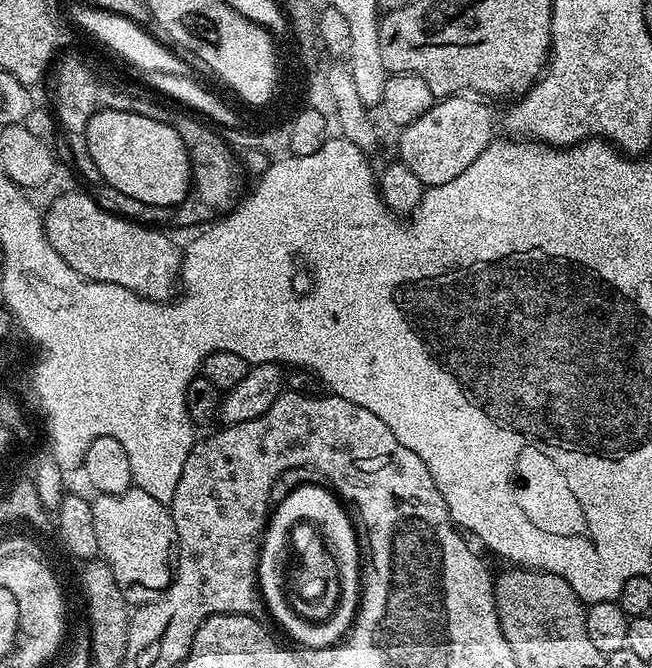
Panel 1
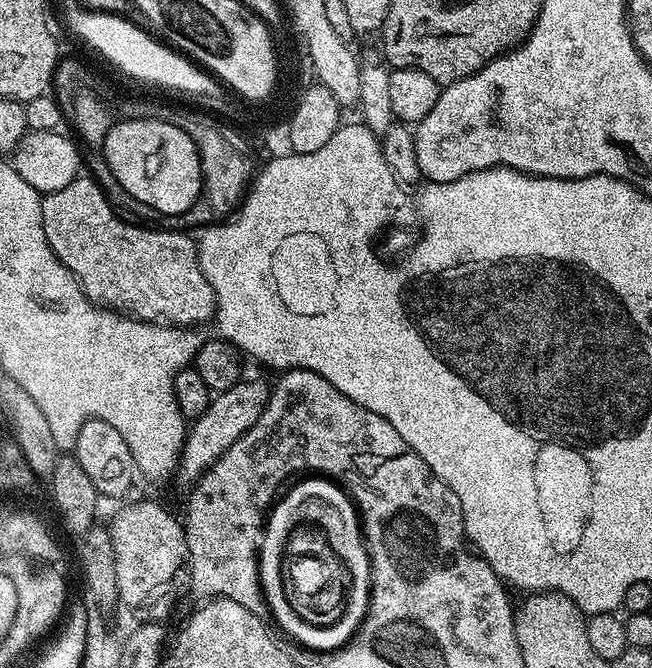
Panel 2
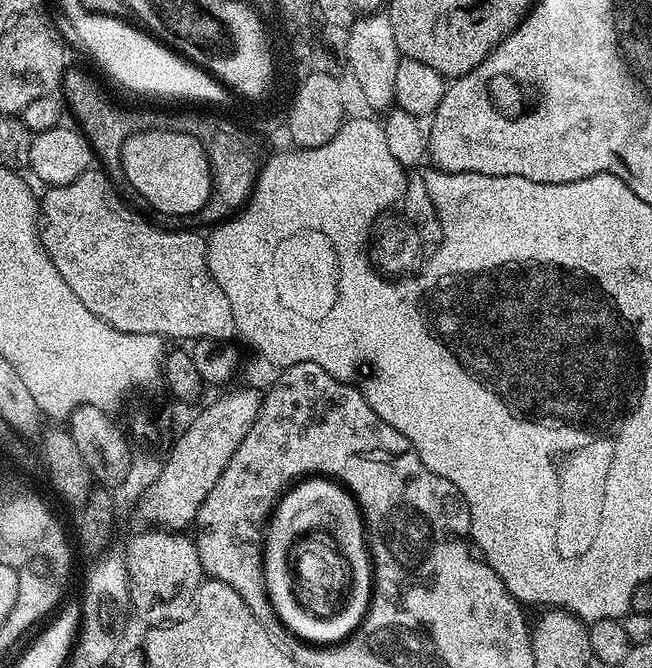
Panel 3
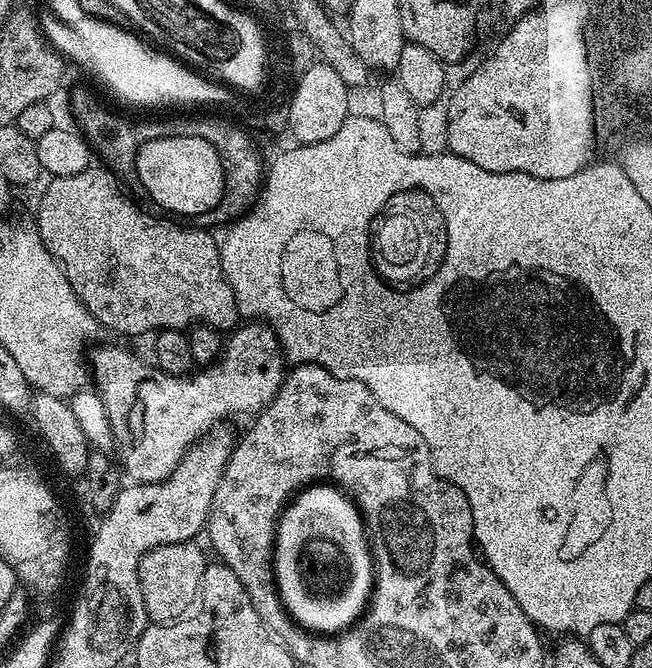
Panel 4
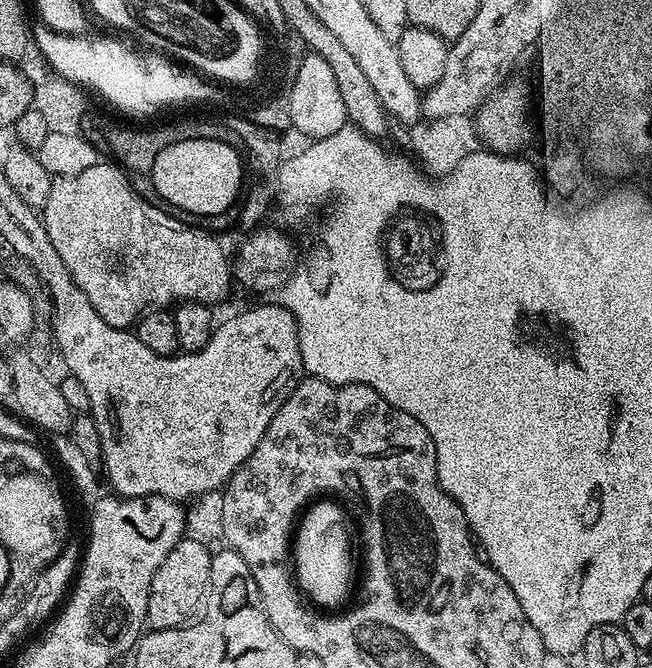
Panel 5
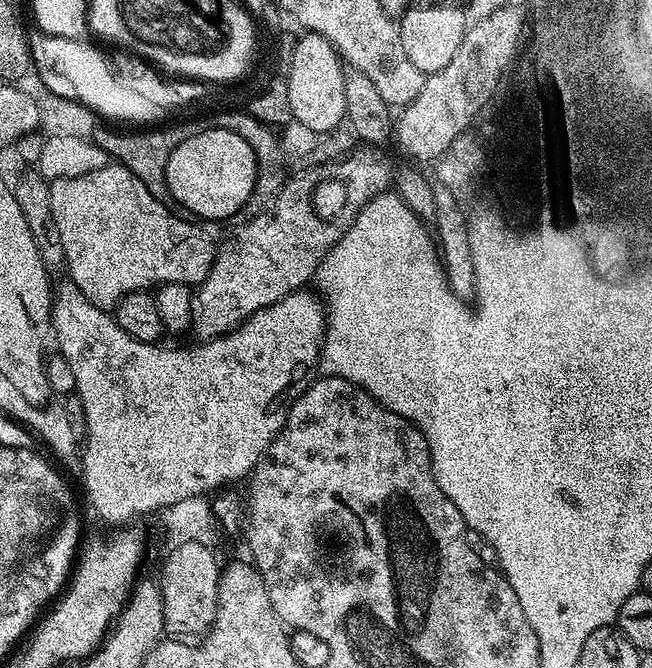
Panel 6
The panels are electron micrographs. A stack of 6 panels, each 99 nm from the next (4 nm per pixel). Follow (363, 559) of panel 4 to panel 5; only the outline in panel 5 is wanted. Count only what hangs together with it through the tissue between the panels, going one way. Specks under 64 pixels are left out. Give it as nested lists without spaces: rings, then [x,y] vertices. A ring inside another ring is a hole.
[[[317,499],[299,517],[294,532],[294,579],[301,593],[320,610],[339,609],[352,588],[352,548],[348,545],[343,511],[331,499]]]

